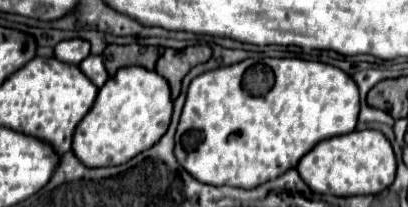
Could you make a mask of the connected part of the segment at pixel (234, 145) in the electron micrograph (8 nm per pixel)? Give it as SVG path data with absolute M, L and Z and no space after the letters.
M249 58L209 70L191 82L175 134L175 156L191 176L197 176L205 184L255 188L295 168L317 142L353 132L357 116L359 90L347 72L331 64L301 58Z

